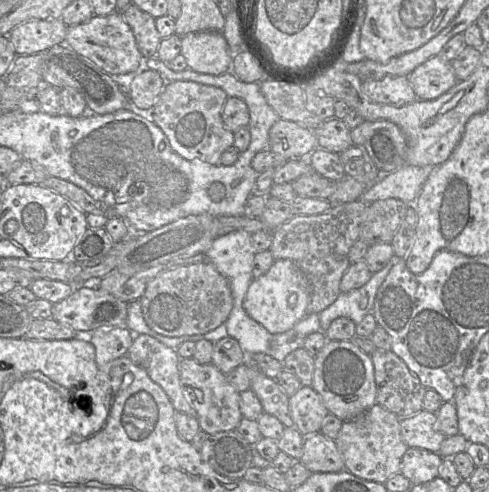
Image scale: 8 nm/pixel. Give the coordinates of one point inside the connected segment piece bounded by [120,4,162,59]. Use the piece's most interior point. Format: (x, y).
(142, 24)

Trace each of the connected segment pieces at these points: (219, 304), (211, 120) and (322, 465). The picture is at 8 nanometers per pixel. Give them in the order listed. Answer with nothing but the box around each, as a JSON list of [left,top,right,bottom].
[[139,261,233,337],[151,81,234,164],[299,432,345,473]]

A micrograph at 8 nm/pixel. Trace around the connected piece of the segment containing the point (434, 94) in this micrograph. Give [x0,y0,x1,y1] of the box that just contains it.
[408,55,458,100]

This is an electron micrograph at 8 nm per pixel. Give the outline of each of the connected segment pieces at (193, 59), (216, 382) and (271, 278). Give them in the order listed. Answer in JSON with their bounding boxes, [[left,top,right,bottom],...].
[[181,31,233,75],[179,358,243,435],[243,259,310,334]]

